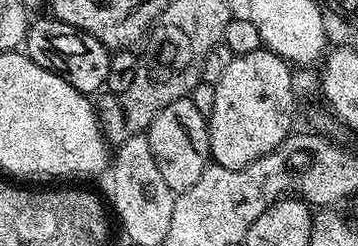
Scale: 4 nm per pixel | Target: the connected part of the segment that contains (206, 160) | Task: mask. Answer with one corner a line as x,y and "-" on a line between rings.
188,97
165,106
153,117
151,126
145,132
157,167
169,189
175,193
197,185
197,181
201,181
201,173
205,173
212,162
209,119
204,108
202,111
193,100

